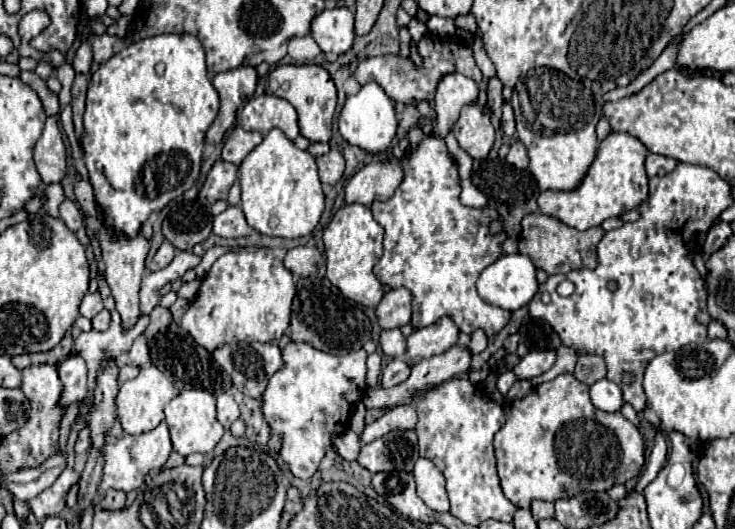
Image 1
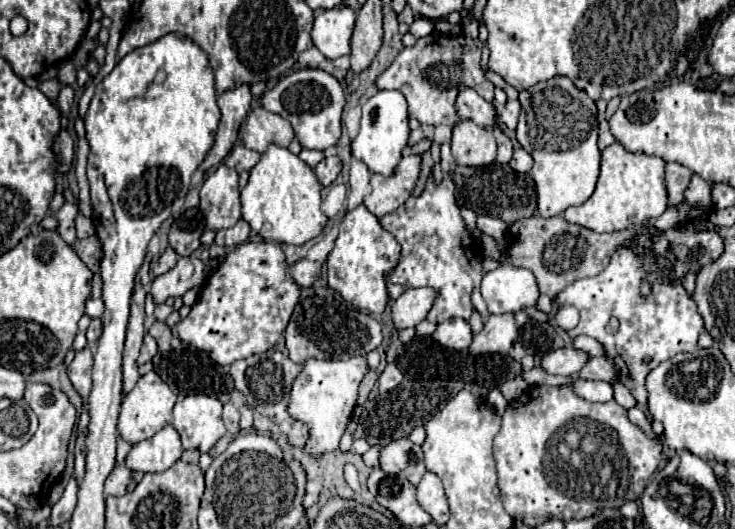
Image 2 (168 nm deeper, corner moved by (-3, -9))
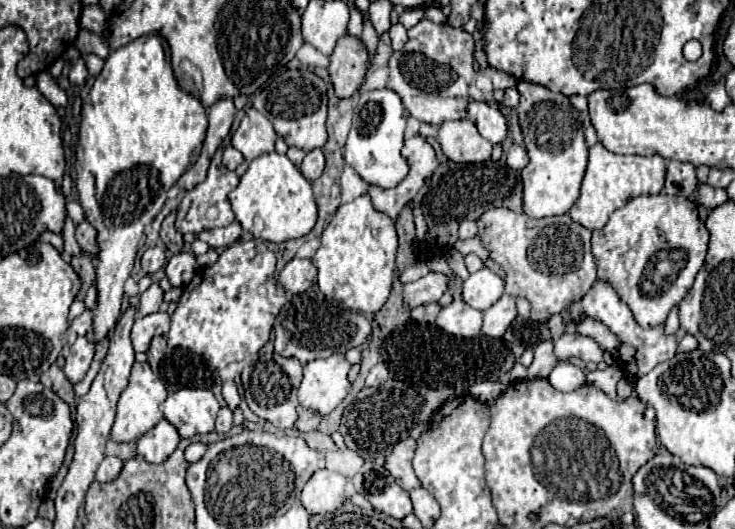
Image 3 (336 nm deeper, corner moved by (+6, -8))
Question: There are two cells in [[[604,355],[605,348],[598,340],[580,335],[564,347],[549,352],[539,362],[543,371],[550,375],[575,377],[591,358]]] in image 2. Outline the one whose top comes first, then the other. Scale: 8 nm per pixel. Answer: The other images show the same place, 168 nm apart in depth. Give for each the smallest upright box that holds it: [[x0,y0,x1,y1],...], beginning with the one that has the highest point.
[[571,336,605,359],[539,343,590,377]]

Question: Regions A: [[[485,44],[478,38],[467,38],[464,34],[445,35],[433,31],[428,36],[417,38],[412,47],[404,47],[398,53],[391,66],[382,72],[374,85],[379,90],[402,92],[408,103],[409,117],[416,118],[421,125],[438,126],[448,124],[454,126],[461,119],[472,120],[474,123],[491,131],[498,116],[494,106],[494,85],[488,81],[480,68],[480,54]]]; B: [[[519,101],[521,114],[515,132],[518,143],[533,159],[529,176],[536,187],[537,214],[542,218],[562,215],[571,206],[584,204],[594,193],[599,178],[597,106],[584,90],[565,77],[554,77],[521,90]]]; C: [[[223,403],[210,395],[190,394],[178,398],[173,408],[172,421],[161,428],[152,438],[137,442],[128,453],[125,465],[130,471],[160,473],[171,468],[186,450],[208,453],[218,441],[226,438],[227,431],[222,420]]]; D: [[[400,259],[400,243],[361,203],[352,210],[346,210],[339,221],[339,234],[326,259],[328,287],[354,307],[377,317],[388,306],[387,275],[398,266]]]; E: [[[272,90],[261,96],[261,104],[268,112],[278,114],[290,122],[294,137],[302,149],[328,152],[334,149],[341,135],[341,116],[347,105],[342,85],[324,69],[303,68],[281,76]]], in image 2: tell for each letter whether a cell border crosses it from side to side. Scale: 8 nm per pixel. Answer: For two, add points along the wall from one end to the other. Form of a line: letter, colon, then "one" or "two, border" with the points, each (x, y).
A: two, border (493, 103), (471, 87), (464, 87), (454, 100), (457, 113), (461, 118)
B: one
C: two, border (169, 424), (176, 430), (180, 442), (185, 448)
D: one
E: one

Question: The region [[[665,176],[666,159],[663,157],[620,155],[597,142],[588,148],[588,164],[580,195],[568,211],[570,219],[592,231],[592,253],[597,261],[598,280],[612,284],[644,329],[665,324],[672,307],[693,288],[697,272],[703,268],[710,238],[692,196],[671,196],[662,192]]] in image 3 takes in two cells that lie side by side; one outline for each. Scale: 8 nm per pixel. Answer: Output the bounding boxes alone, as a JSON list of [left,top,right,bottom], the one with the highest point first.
[[568,142,666,231],[592,192,710,329]]

